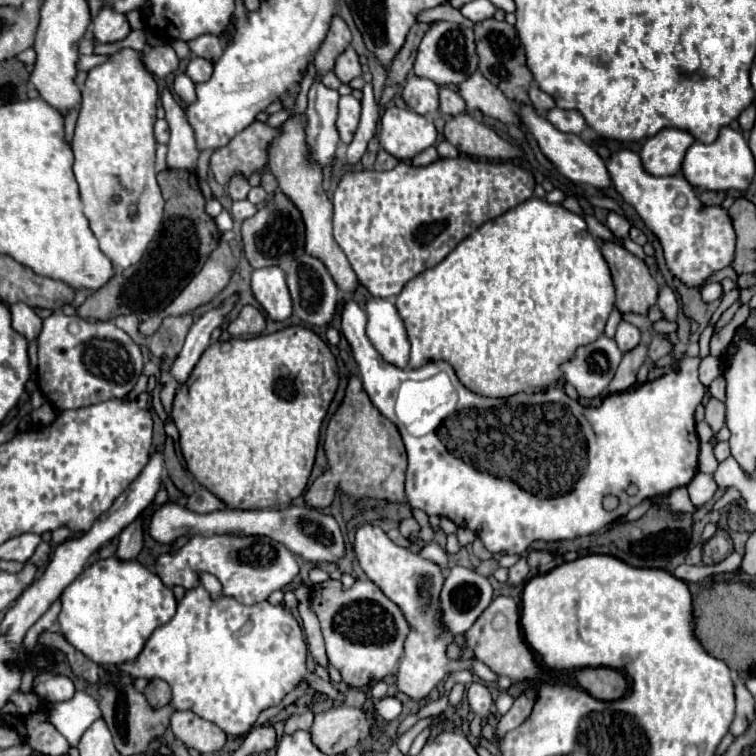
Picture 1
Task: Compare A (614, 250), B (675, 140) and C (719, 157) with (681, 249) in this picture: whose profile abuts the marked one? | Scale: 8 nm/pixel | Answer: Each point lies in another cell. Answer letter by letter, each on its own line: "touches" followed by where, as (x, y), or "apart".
A: apart
B: touches (650, 171)
C: touches (689, 182)

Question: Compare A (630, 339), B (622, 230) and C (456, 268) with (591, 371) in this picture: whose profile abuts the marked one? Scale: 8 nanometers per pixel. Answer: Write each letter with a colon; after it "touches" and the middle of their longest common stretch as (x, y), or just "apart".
A: touches (618, 346)
B: apart
C: touches (574, 353)

